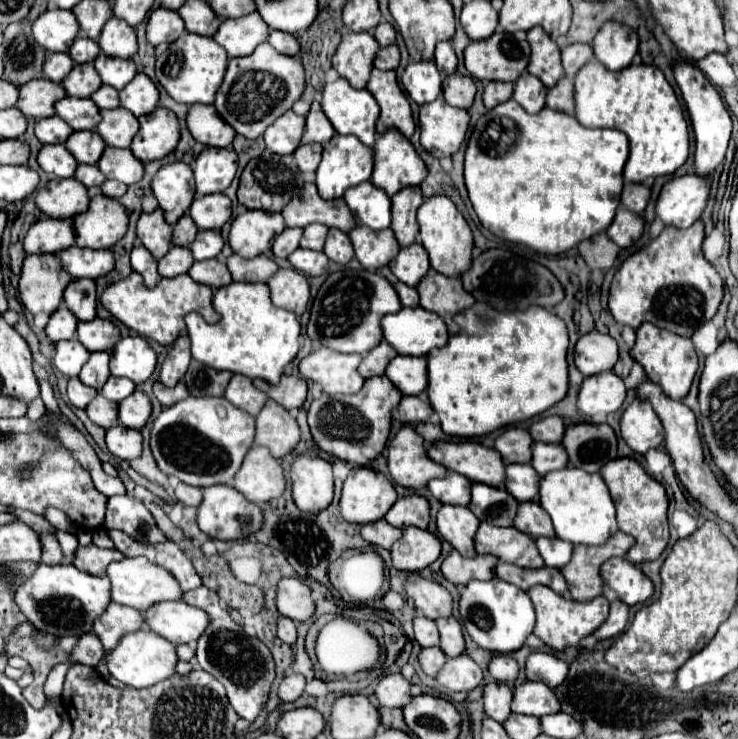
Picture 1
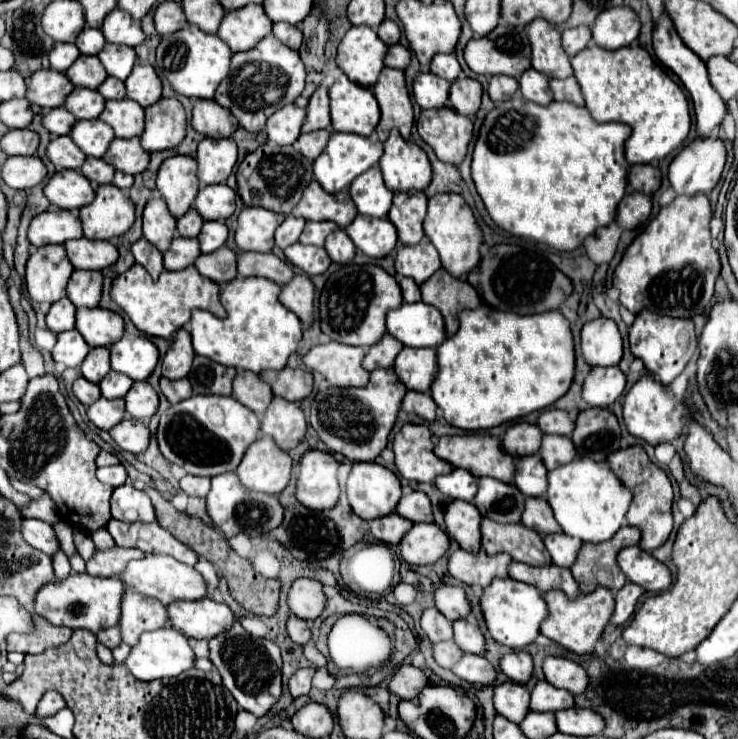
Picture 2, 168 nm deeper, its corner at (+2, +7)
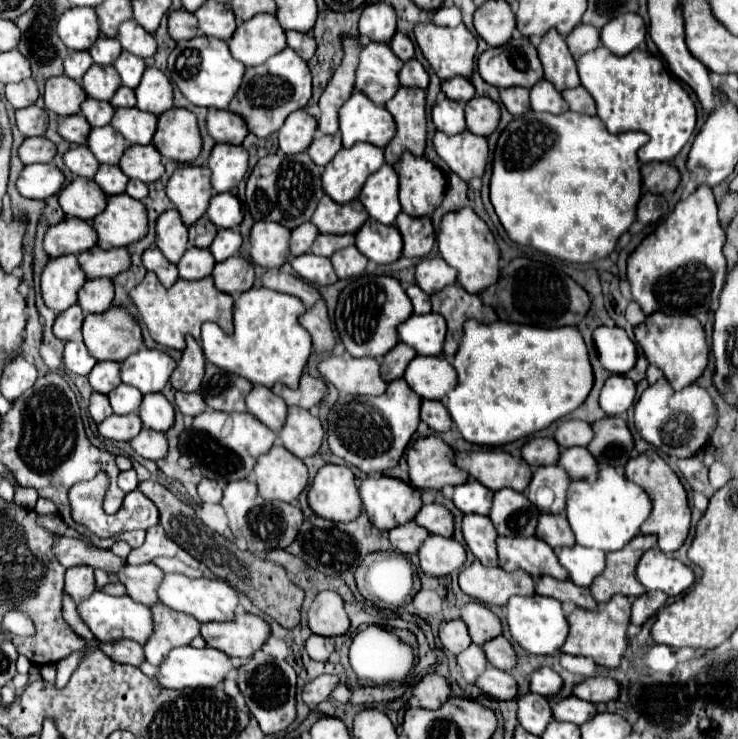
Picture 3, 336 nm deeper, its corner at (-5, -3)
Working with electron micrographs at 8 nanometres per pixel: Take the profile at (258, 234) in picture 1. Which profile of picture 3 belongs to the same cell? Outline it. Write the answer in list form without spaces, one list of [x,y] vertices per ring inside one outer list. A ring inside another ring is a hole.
[[[255,222],[249,236],[249,256],[263,268],[281,268],[289,256],[289,230],[275,222]]]

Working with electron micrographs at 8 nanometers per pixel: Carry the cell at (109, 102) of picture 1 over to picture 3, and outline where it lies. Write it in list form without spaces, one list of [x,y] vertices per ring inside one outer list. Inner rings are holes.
[[[121,86],[115,92],[115,96],[111,98],[111,106],[113,108],[121,108],[121,106],[131,108],[131,106],[135,106],[135,92],[131,88],[127,88],[127,86]]]

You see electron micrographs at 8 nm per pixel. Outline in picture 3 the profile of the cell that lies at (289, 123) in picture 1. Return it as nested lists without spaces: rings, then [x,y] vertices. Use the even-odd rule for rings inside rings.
[[[297,110],[287,116],[285,124],[279,128],[279,148],[285,154],[299,154],[309,148],[317,120],[305,110]]]

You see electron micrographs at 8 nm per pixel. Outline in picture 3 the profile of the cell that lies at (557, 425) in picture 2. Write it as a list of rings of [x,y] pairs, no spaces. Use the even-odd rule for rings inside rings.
[[[565,420],[555,430],[555,442],[561,448],[569,446],[587,446],[591,442],[591,426],[583,420]]]

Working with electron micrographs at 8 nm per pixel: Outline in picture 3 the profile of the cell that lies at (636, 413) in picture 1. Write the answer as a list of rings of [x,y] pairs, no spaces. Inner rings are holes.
[[[661,378],[653,386],[649,386],[635,404],[635,430],[641,434],[645,442],[675,458],[695,456],[709,440],[715,420],[717,412],[711,396],[697,384],[691,384],[681,392],[675,392],[667,384],[667,380]]]

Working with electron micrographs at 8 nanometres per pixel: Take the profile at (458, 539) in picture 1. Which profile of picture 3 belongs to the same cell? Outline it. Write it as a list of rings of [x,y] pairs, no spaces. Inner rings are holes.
[[[467,514],[463,518],[461,532],[463,532],[465,544],[481,564],[497,566],[497,550],[495,550],[497,532],[491,520],[487,520],[487,516]]]

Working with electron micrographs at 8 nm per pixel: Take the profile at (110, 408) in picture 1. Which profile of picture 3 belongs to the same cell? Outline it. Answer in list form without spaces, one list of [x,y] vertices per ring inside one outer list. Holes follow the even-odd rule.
[[[131,412],[131,414],[111,414],[109,418],[105,418],[99,426],[99,434],[107,440],[117,440],[117,442],[127,442],[133,436],[137,436],[143,428],[139,414]]]

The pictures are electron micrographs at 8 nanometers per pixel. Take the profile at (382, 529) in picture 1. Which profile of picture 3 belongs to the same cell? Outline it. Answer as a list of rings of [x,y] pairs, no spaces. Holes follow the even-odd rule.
[[[407,522],[389,530],[389,542],[401,554],[417,554],[427,534],[429,532],[425,528],[419,528],[415,522]]]

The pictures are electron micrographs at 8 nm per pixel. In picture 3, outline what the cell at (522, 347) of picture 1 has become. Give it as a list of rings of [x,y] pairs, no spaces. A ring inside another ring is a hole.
[[[467,320],[461,346],[453,358],[453,368],[457,370],[457,386],[443,398],[443,404],[463,438],[479,446],[503,446],[547,428],[581,406],[593,386],[587,348],[579,330],[573,326],[539,328],[501,320],[491,324]]]

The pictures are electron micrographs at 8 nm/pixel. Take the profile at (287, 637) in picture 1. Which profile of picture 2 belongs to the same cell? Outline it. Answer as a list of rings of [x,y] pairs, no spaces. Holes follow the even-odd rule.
[[[290,614],[290,618],[288,618],[288,634],[290,634],[290,638],[292,638],[296,644],[304,646],[304,644],[310,640],[310,636],[312,636],[312,630],[310,630],[310,628],[312,628],[310,622],[300,620],[298,616]]]

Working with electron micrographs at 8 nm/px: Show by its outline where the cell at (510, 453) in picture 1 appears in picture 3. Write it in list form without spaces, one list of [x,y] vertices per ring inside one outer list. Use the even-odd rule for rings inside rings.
[[[531,438],[521,448],[521,456],[533,468],[557,464],[557,460],[559,460],[559,444],[555,444],[553,438]]]

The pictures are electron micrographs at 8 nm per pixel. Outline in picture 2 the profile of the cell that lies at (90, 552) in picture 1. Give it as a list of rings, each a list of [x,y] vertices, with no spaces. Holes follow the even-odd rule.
[[[110,548],[110,550],[96,550],[94,558],[86,562],[86,570],[92,576],[120,576],[124,572],[124,566],[134,560],[144,558],[144,552],[136,548]]]

